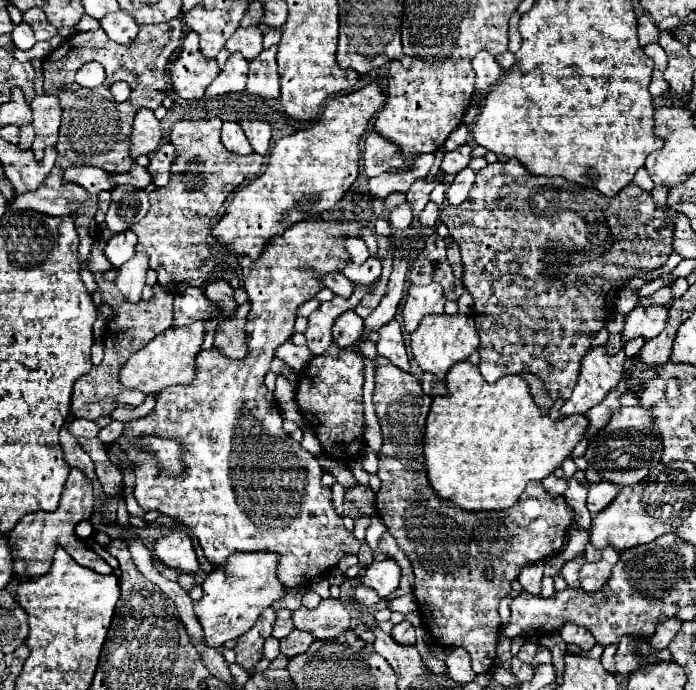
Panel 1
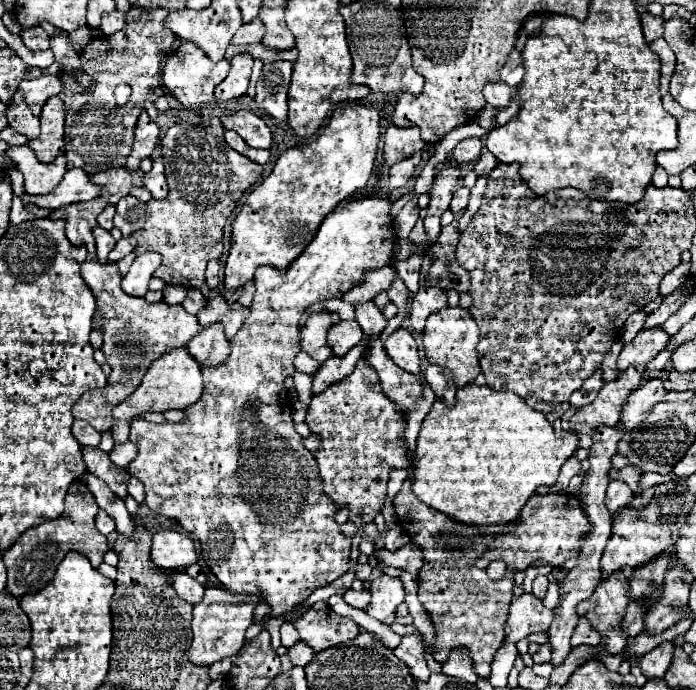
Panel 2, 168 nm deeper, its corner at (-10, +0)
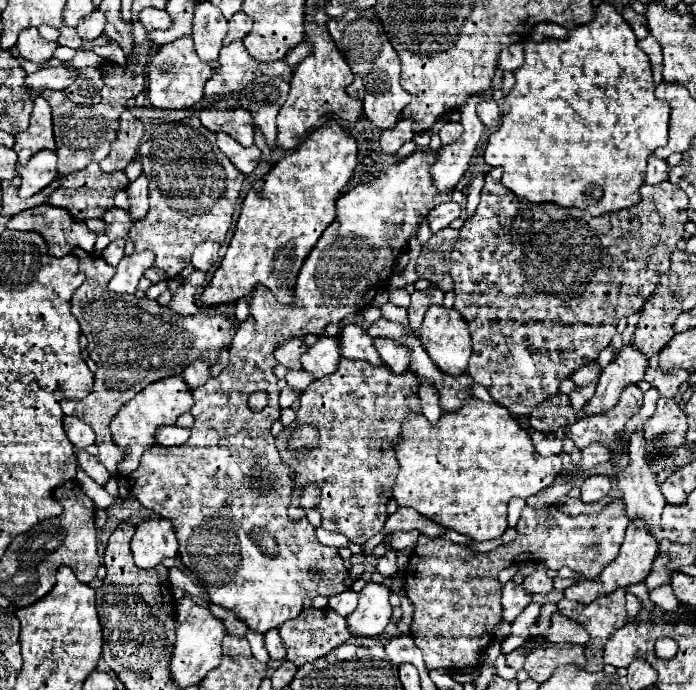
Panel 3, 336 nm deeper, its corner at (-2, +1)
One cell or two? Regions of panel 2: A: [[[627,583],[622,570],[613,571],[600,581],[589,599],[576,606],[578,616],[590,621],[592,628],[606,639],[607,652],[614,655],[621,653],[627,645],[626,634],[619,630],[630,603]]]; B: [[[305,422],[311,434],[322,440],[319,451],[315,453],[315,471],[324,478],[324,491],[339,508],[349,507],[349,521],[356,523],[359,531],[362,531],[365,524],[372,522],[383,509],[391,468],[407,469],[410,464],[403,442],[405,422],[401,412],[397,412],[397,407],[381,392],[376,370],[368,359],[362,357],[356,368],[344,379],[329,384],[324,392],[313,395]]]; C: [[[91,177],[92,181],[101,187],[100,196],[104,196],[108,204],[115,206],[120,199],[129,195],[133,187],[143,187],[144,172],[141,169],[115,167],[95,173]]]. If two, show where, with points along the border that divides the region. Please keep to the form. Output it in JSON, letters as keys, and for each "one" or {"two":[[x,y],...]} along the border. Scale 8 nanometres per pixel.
{"A":"one","B":"one","C":"one"}

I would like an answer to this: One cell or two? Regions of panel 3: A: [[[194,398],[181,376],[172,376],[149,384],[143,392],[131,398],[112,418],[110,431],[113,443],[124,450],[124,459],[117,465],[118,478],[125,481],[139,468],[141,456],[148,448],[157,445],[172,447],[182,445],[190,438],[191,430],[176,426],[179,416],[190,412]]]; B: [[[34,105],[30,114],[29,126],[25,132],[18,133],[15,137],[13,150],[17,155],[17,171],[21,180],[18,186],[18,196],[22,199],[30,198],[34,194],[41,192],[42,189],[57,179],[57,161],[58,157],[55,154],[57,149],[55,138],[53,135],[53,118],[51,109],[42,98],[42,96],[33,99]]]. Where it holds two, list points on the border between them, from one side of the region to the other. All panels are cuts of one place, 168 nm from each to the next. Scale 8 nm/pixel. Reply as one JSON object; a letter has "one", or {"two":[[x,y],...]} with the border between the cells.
{"A":{"two":[[174,424],[162,425],[155,432],[155,441],[157,443]]},"B":{"two":[[54,151],[47,148],[40,149],[24,163],[17,165]]}}

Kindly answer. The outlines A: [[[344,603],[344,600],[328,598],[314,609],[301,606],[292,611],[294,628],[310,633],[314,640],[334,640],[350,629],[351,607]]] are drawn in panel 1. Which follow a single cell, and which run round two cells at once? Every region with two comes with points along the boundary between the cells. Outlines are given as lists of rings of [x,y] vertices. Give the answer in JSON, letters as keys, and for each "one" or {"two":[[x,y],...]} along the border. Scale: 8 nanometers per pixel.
{"A":"one"}

